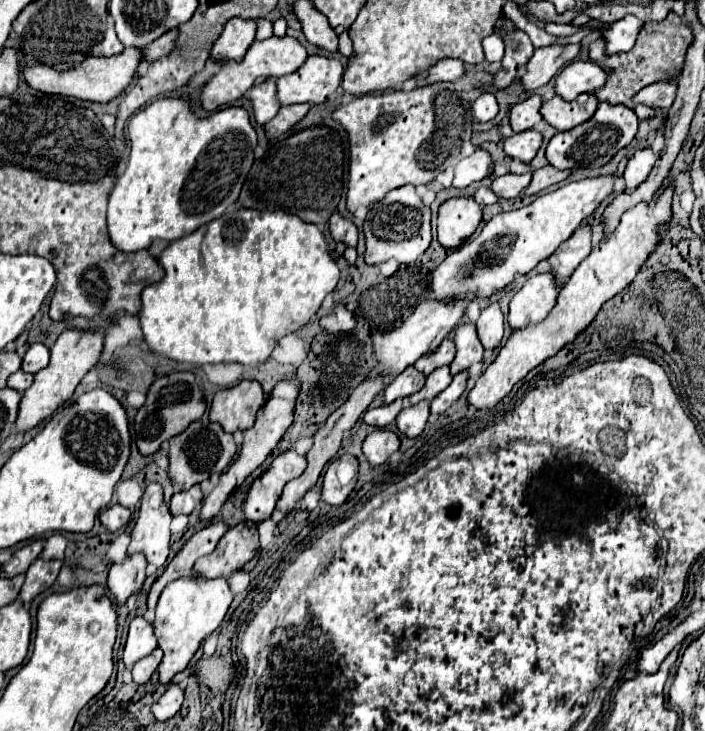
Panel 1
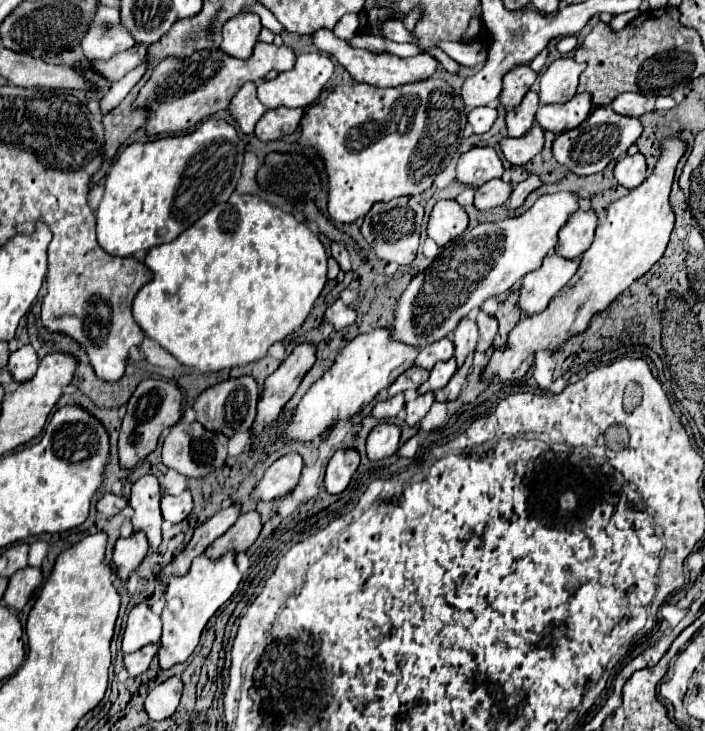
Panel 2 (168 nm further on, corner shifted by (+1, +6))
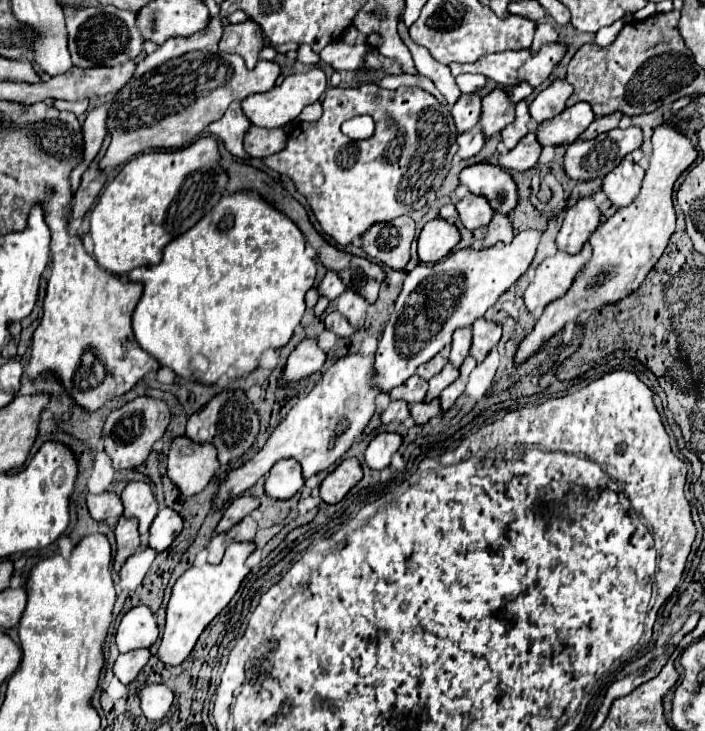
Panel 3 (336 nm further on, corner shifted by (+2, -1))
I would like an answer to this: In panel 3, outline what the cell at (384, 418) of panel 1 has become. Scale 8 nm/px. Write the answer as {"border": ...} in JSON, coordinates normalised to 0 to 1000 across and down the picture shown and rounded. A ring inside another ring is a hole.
{"border":[[[557,547],[557,550],[552,553],[552,558],[540,566],[540,577],[543,577],[543,580],[552,580],[552,577],[557,577],[557,575],[572,577],[574,572],[580,572],[580,553],[577,553],[574,547]]]}

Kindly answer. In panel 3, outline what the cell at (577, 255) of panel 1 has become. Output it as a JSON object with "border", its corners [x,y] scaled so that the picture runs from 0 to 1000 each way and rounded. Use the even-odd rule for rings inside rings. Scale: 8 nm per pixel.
{"border":[[[838,268],[810,274],[796,293],[796,309],[790,320],[793,342],[804,347],[818,347],[824,337],[835,328],[841,315],[850,309],[852,287]]]}

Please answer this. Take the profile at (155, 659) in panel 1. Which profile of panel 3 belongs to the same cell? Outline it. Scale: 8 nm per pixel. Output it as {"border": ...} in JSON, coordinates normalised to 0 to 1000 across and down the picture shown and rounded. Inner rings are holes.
{"border":[[[200,886],[200,889],[183,892],[183,895],[169,895],[160,908],[160,922],[174,936],[183,936],[191,930],[191,925],[209,908],[209,903],[211,903],[211,886]]]}

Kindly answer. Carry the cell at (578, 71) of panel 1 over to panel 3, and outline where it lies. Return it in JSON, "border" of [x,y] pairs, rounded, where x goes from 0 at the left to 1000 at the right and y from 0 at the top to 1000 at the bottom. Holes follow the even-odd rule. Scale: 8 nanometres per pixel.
{"border":[[[787,109],[779,120],[762,129],[762,134],[750,142],[753,161],[767,170],[773,164],[782,164],[784,159],[796,156],[801,150],[801,140],[810,131],[813,120],[801,109]]]}

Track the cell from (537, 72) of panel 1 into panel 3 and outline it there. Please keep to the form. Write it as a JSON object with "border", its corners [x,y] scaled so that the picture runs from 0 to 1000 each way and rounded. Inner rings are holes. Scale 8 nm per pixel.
{"border":[[[705,120],[682,137],[679,170],[688,189],[696,189],[725,167],[728,167],[728,140],[722,140],[716,123]]]}

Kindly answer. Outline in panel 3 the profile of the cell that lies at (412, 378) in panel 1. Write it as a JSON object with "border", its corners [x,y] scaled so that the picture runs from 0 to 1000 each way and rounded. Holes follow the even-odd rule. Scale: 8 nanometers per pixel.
{"border":[[[586,512],[577,523],[572,523],[569,528],[563,528],[552,536],[555,547],[574,547],[580,553],[603,547],[603,539],[606,539],[606,520],[594,517],[591,512]]]}

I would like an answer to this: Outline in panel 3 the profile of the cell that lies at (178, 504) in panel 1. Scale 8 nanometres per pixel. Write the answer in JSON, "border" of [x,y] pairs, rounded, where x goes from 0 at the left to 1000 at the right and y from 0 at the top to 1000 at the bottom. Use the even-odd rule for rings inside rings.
{"border":[[[240,695],[226,698],[226,703],[220,706],[220,711],[211,722],[209,747],[217,750],[220,758],[234,755],[245,744],[245,739],[254,733],[257,722],[260,722],[260,711],[251,700],[245,700]]]}

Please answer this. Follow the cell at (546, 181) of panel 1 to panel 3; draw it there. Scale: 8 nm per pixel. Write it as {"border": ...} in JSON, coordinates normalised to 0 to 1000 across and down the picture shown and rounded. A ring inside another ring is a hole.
{"border":[[[708,293],[699,295],[699,301],[691,309],[691,326],[685,328],[685,339],[702,337],[705,331],[722,334],[728,328],[728,317],[725,317],[725,301],[722,298],[711,298]]]}

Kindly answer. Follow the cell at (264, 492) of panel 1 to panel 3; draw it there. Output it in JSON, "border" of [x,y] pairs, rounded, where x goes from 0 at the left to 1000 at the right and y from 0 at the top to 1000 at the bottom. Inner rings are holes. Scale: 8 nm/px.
{"border":[[[416,627],[396,629],[379,648],[376,673],[387,684],[407,684],[427,670],[430,659],[433,657],[427,651],[427,637]]]}

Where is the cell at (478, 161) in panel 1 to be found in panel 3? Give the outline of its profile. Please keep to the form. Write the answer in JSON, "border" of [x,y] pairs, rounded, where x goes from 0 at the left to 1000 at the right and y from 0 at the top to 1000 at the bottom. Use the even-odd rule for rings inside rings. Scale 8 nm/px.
{"border":[[[688,222],[662,227],[654,235],[651,246],[657,254],[662,254],[665,263],[691,271],[699,290],[711,290],[713,295],[722,295],[733,282],[736,274],[733,254],[725,238],[708,227]]]}

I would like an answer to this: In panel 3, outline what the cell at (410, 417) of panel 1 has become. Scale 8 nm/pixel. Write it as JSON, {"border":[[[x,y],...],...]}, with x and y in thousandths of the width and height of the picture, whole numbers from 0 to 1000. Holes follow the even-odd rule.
{"border":[[[614,544],[611,550],[594,550],[594,553],[583,553],[583,569],[589,575],[589,580],[606,580],[611,572],[617,572],[626,564],[623,555],[623,544]]]}

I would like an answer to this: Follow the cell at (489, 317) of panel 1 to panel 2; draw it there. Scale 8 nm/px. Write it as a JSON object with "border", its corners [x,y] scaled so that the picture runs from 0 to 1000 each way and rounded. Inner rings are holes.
{"border":[[[681,425],[675,442],[678,442],[678,450],[681,450],[681,466],[678,466],[675,477],[689,480],[689,477],[698,475],[698,466],[701,466],[701,461],[706,456],[706,439],[704,439],[704,434]]]}

